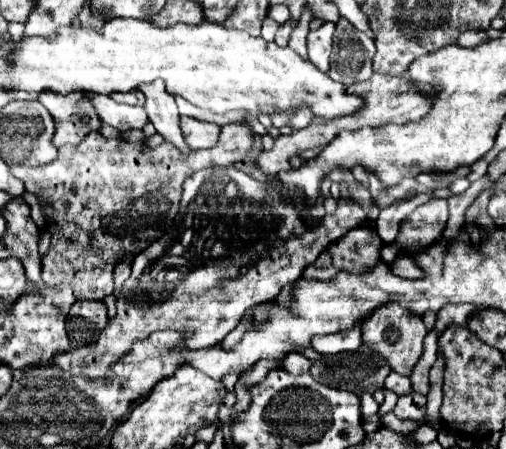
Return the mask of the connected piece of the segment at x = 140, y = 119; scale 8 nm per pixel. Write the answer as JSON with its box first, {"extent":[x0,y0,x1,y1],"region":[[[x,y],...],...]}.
{"extent":[90,96,148,132],"region":[[[90,96],[102,122],[110,124],[118,132],[128,132],[128,130],[142,130],[148,124],[148,114],[144,112],[144,106],[128,106],[128,104],[118,104],[108,96]]]}

